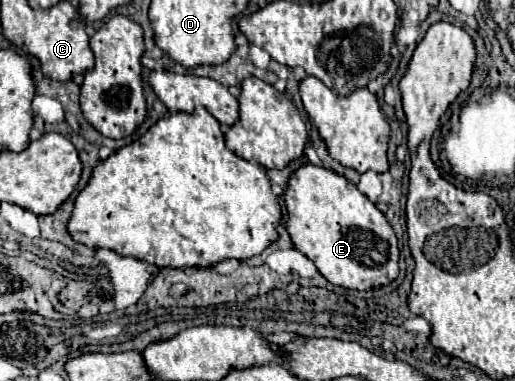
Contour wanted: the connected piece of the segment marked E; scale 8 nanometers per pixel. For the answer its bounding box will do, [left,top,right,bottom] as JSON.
[284,164,400,290]

